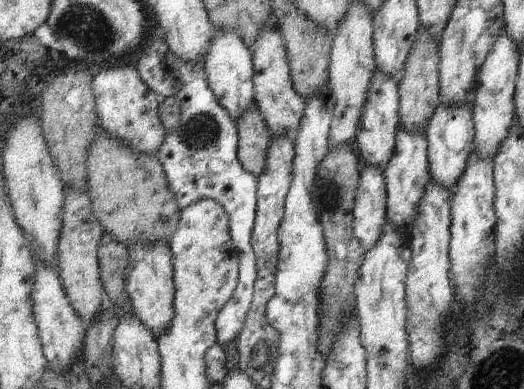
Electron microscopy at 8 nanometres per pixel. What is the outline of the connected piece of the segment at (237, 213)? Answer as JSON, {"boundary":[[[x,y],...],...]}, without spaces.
{"boundary":[[[151,16],[149,42],[141,46],[134,62],[151,91],[165,98],[175,96],[183,104],[181,126],[177,130],[168,131],[157,154],[179,210],[191,206],[193,202],[209,198],[221,203],[229,214],[233,246],[240,258],[240,282],[233,298],[225,304],[216,320],[218,344],[229,344],[243,332],[256,290],[258,268],[252,232],[258,208],[258,177],[245,170],[240,162],[236,121],[230,118],[231,114],[214,97],[213,90],[209,87],[205,59],[185,62],[177,58],[177,54],[171,52],[165,34]]]}

